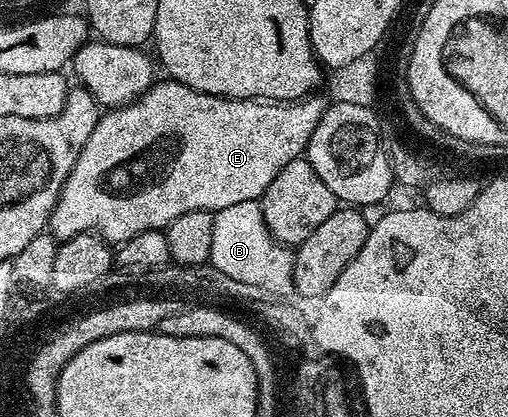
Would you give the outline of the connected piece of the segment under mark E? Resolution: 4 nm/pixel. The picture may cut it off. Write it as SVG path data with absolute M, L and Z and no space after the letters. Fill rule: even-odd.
M158 81L149 90L143 92L138 99L128 103L126 107L114 107L106 110L98 119L87 145L79 153L71 173L57 199L55 209L47 224L48 234L58 241L64 241L76 235L100 235L110 245L120 245L144 231L160 231L171 225L175 217L183 217L183 213L192 211L218 212L227 209L227 205L239 205L239 201L260 200L261 194L279 177L279 169L291 161L302 158L305 146L311 141L311 133L315 133L315 125L323 117L327 103L320 99L320 94L314 93L300 101L258 101L256 99L225 99L222 95L208 95L202 91L191 89L182 83Z

